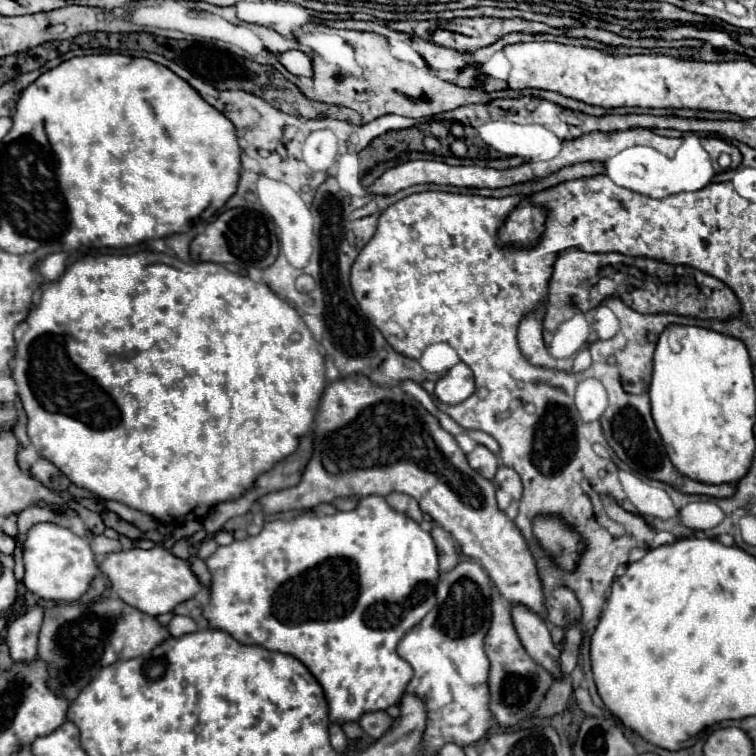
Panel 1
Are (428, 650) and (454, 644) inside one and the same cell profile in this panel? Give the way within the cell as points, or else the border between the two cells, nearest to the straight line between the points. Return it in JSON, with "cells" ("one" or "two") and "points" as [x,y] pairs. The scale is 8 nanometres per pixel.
{"cells":"one","points":[[438,638]]}

